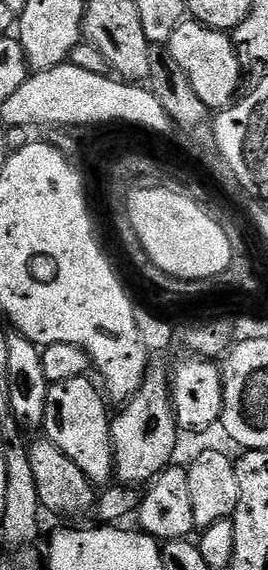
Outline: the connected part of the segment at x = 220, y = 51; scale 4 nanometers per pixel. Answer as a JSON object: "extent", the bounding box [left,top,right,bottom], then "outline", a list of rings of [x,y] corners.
{"extent":[169,21,240,109],"outline":[[[194,21],[180,23],[169,44],[171,62],[176,63],[187,74],[191,88],[209,109],[226,109],[240,94],[238,54],[240,52],[228,32],[215,31],[204,23]]]}

